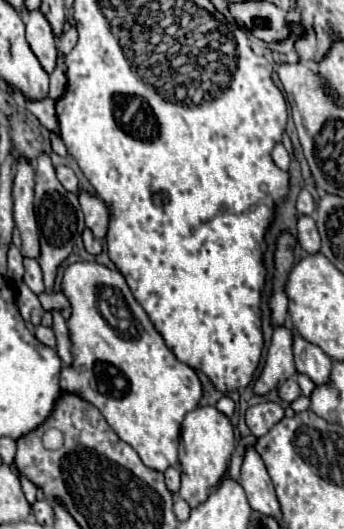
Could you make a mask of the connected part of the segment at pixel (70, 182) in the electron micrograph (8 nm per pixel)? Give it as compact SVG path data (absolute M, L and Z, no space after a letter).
M59 165L57 169L57 179L61 181L61 185L67 189L67 191L77 191L77 175L73 173L71 167L65 167L65 165Z

